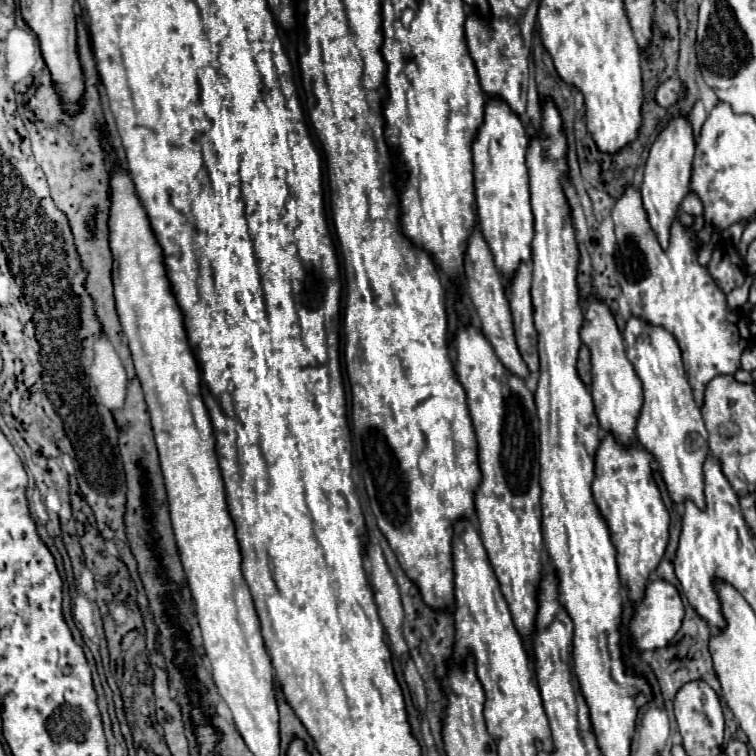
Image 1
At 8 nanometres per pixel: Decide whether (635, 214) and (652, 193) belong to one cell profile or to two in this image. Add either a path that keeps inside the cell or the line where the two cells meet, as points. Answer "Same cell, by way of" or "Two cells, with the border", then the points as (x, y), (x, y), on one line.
Two cells, with the border (640, 188), (643, 208), (647, 211), (649, 224), (651, 224), (651, 228), (655, 231), (661, 248), (668, 248), (670, 229), (675, 218), (678, 217)

